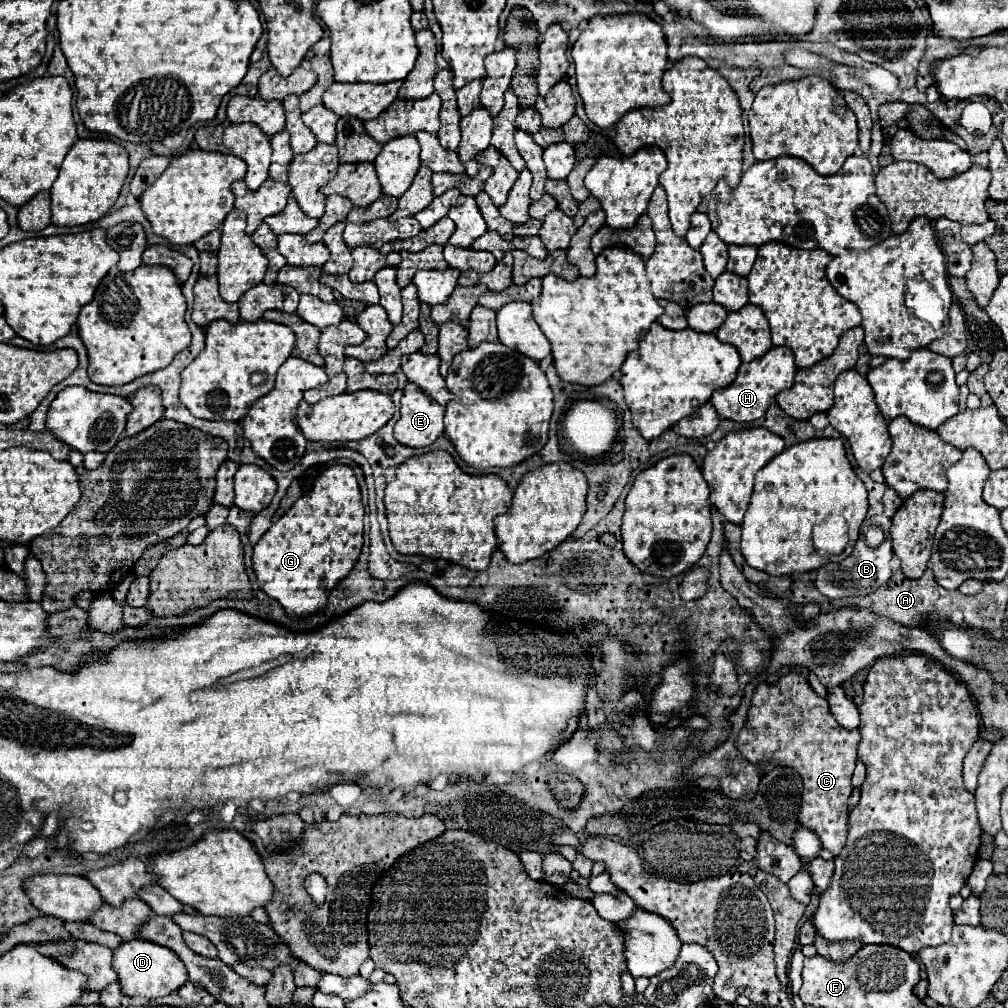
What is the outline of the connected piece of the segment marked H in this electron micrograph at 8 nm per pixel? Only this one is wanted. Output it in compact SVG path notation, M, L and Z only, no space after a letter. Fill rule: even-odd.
M772 346L762 358L756 358L748 364L742 364L736 380L726 388L716 390L710 398L710 404L716 408L720 418L738 420L738 422L758 420L764 416L768 406L774 402L776 394L792 386L794 374L796 374L796 364L794 364L792 350L786 346Z

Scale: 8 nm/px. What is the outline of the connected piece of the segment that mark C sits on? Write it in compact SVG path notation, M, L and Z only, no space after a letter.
M790 672L778 684L772 684L772 686L760 684L756 688L756 692L752 696L752 706L750 706L748 720L746 720L740 736L738 736L738 750L750 762L768 764L764 772L768 772L776 764L796 768L796 772L802 776L802 782L804 782L798 822L804 828L816 832L816 836L820 838L822 846L836 856L844 848L844 842L846 842L846 836L848 836L848 816L850 816L848 800L852 796L852 782L850 782L850 778L852 778L854 764L856 764L858 740L860 740L858 730L852 730L852 732L844 730L832 718L828 702L824 698L816 696L816 692L810 688L808 680L804 676L800 676L800 674Z

